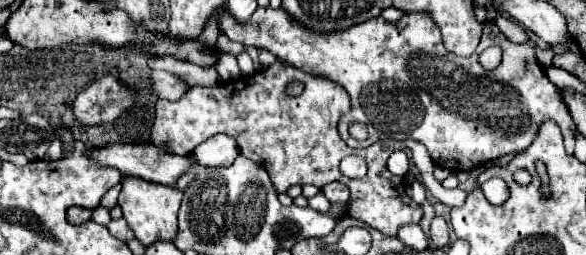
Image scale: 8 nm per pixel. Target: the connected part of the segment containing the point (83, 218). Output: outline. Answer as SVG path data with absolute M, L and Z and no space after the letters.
M73 206L73 208L67 210L67 220L69 220L71 224L83 224L83 222L87 222L89 218L91 218L91 210L87 210L87 208Z

